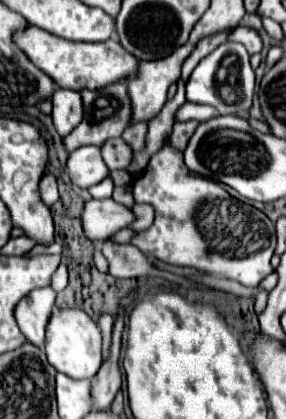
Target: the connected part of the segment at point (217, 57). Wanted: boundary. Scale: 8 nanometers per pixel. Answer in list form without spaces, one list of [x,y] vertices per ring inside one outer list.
[[[221,43],[209,53],[191,73],[187,81],[187,101],[211,105],[219,115],[245,115],[253,105],[255,95],[255,73],[249,65],[249,53],[241,43]]]

